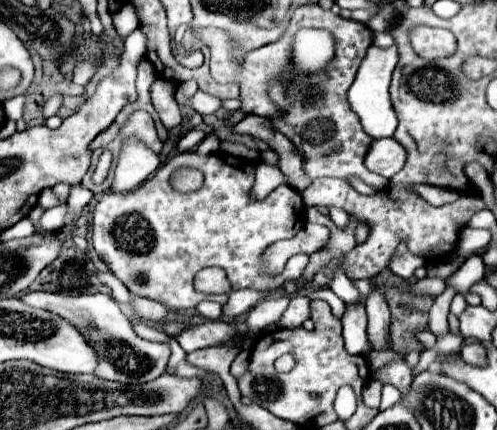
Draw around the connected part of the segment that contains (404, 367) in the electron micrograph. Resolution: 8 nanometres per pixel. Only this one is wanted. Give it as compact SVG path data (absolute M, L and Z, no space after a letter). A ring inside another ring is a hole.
M404 356L398 360L392 360L388 366L374 370L371 376L374 380L382 382L382 384L392 384L396 388L400 388L402 392L406 392L406 388L410 386L412 380L412 368L406 364Z

